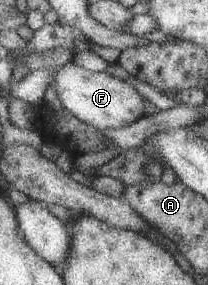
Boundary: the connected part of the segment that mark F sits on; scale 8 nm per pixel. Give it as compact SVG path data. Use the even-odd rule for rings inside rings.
M74 62L56 67L54 80L49 86L54 86L62 104L82 122L98 130L119 129L140 120L146 114L148 100L132 86L108 72L92 72Z

